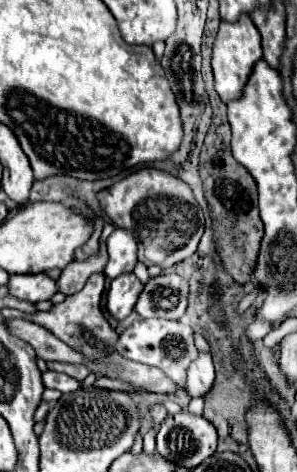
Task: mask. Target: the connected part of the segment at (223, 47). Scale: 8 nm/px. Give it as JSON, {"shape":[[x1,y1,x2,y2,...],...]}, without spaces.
{"shape":[[242,17,238,23,224,23,220,25,218,37,214,41,214,51,212,51,212,69,214,69,214,85,216,93,224,103,240,99,248,77,252,75,254,65,262,59,262,45,260,45,260,33,254,27,250,17]]}

